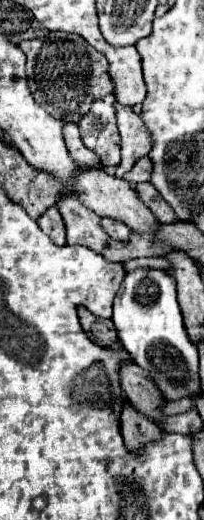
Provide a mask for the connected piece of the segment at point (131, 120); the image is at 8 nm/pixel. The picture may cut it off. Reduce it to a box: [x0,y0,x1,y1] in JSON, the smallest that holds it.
[115,103,151,177]

